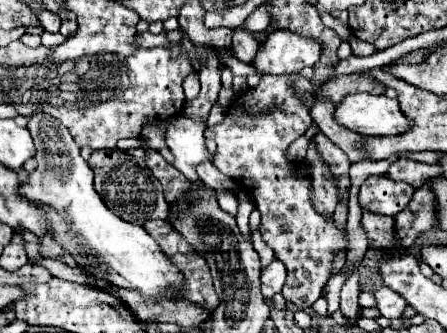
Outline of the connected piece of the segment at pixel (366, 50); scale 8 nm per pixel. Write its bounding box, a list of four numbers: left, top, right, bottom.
[350,39,376,55]

